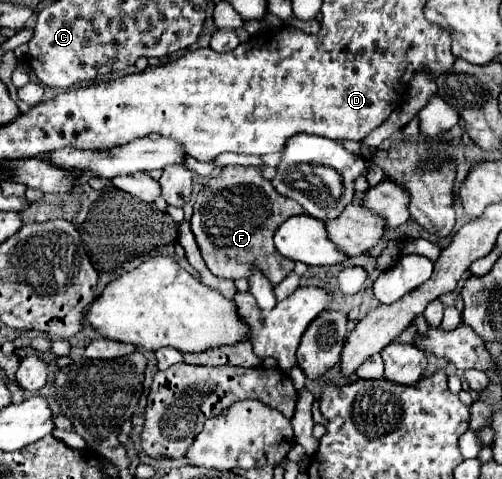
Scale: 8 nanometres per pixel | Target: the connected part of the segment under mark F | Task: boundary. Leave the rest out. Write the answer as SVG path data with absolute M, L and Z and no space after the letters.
M226 166L198 192L190 226L214 276L230 280L248 278L248 264L254 264L272 284L278 284L292 270L294 262L276 252L272 236L286 218L296 214L304 214L304 208L280 196L254 166Z

